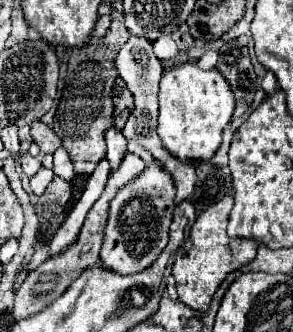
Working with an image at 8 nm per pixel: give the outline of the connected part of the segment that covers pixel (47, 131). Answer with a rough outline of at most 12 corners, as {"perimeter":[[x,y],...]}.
{"perimeter":[[43,122],[31,136],[43,154],[55,154],[61,138]]}

